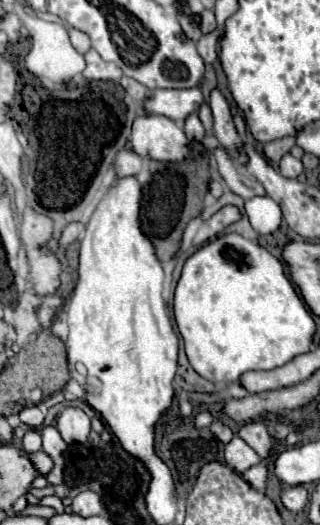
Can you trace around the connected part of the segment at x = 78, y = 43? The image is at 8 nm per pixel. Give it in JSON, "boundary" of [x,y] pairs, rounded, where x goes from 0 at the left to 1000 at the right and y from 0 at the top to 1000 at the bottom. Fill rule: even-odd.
{"boundary":[[[219,55],[219,78],[225,78],[225,90],[244,97],[244,101],[269,101],[281,97],[281,74],[275,67],[263,67],[256,59],[238,59],[238,55]]]}

